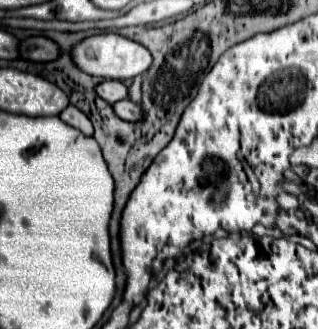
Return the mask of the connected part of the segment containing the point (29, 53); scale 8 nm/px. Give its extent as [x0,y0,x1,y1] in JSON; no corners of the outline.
[19,36,59,62]

